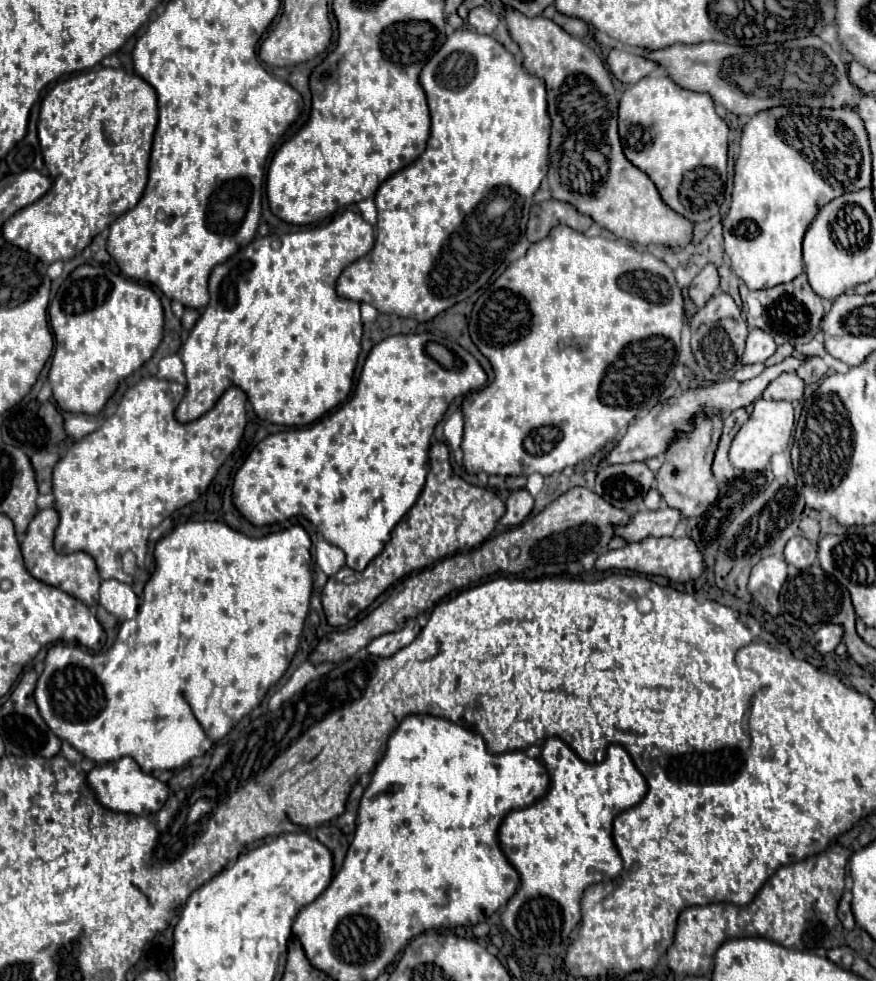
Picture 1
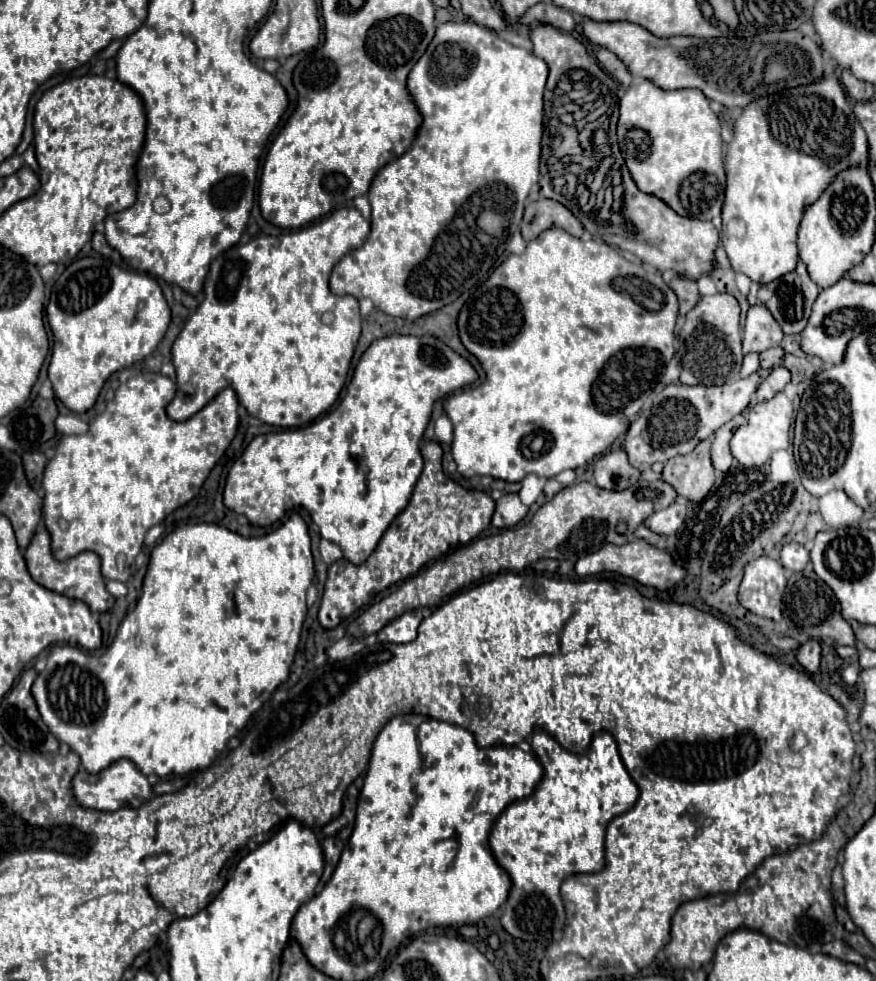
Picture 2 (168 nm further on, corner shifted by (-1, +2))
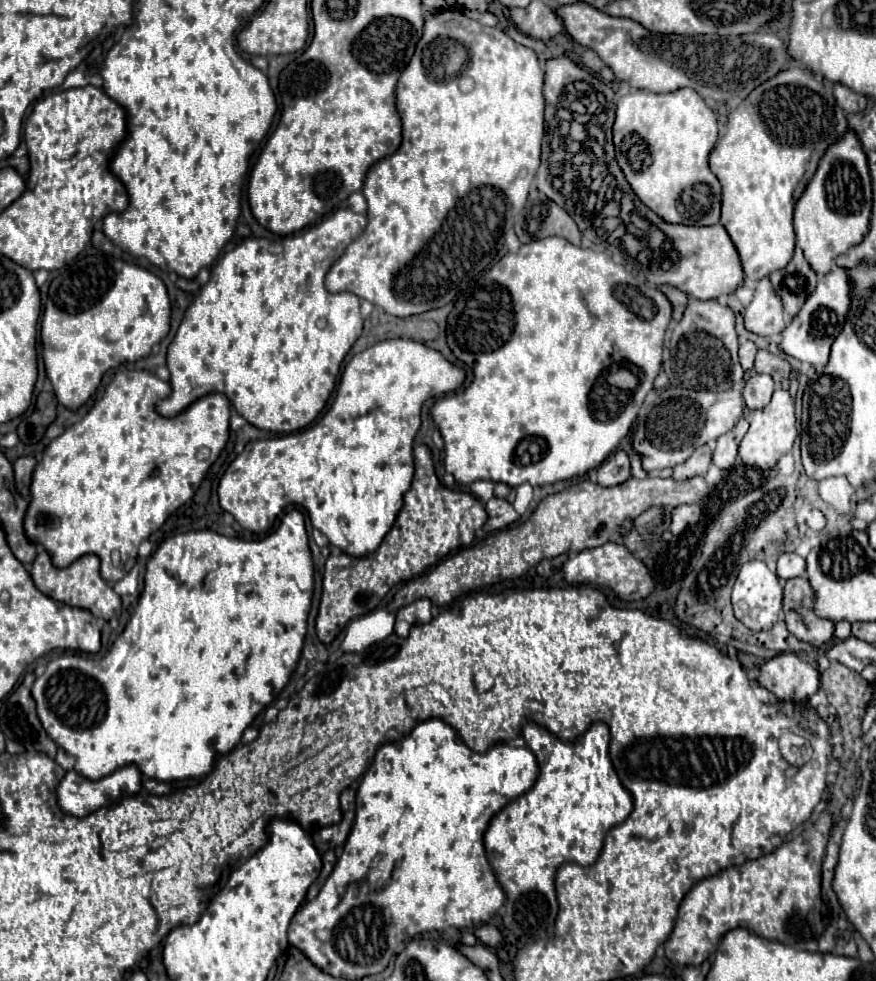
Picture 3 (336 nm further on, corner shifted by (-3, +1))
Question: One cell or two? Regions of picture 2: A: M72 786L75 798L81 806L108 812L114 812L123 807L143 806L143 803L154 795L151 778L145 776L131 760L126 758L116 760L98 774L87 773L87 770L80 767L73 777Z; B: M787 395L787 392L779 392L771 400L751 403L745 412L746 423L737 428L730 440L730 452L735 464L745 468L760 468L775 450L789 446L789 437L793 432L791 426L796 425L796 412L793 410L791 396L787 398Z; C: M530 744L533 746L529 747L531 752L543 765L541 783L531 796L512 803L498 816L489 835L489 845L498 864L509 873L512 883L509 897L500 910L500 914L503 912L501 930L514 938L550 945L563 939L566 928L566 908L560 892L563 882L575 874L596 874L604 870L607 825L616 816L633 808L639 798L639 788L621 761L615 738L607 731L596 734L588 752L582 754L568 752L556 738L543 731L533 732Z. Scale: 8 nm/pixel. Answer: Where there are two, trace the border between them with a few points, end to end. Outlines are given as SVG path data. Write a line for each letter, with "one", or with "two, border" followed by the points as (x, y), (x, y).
A: one
B: one
C: one

